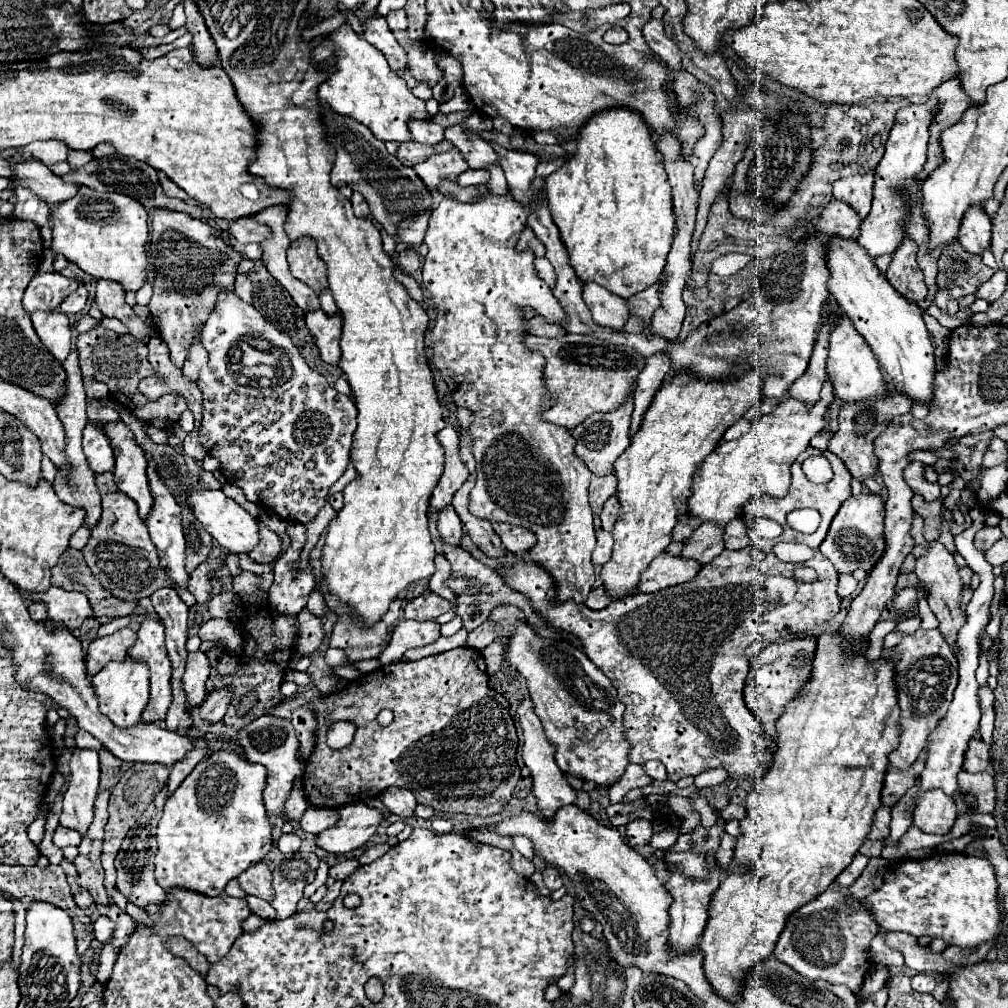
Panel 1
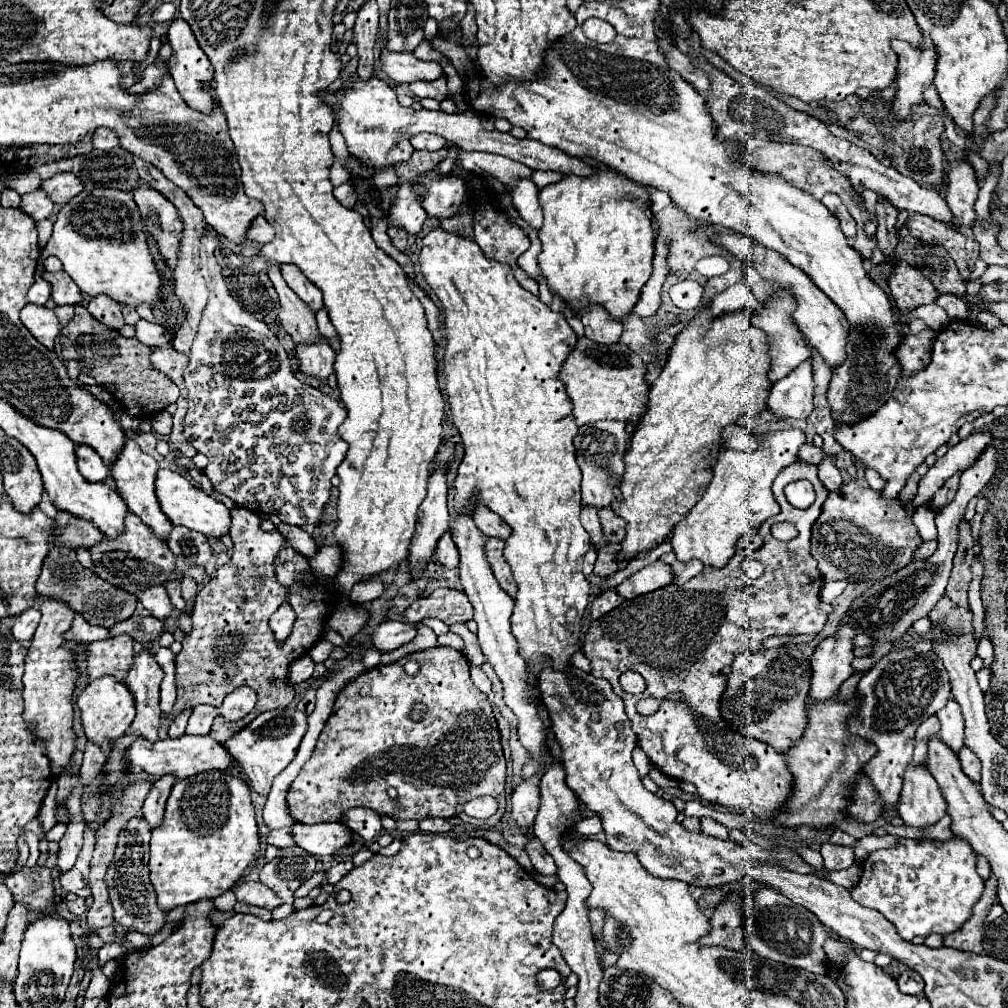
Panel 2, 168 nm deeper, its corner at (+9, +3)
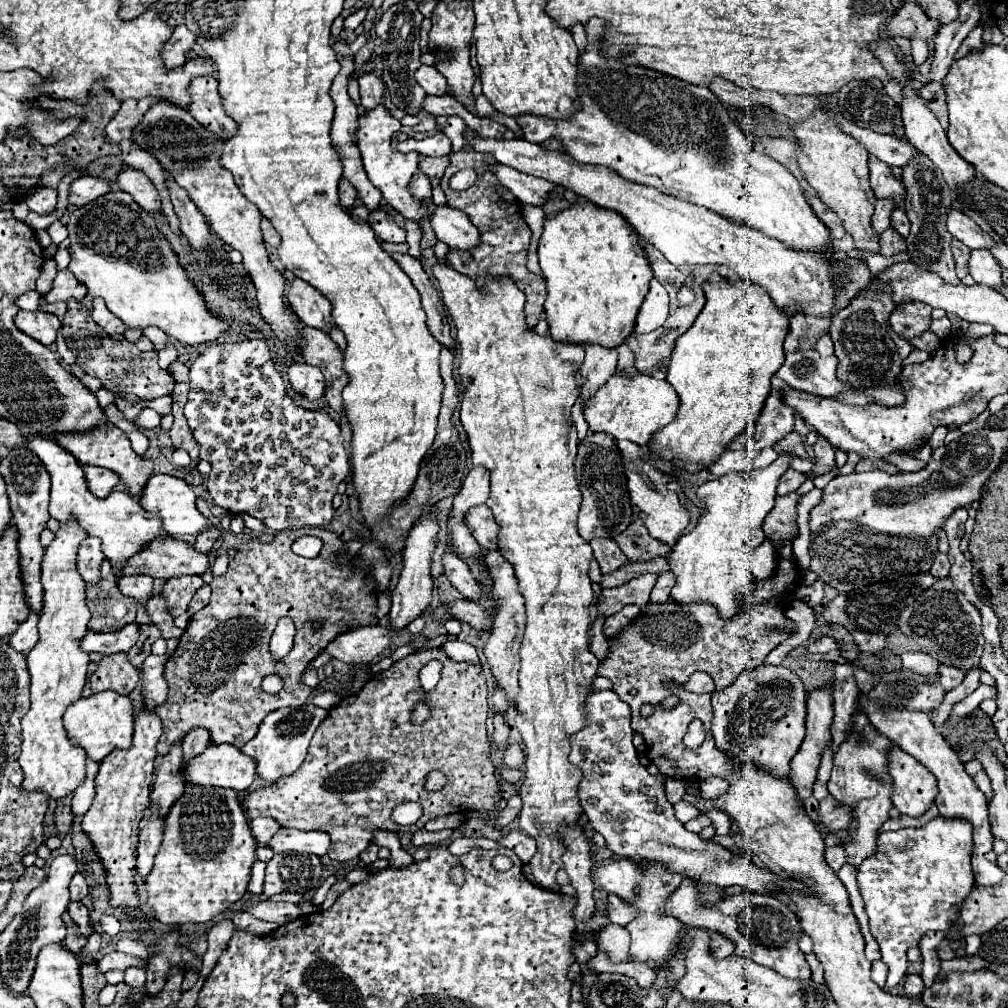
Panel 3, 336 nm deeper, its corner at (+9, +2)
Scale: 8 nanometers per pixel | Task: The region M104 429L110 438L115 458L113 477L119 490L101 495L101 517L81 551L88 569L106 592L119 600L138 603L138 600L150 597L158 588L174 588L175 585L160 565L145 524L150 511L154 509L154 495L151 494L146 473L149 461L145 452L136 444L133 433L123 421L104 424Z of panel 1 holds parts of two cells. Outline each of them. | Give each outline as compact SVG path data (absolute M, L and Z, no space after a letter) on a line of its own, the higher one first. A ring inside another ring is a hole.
M123 421L104 424L104 429L115 458L113 477L117 488L134 500L141 520L146 521L154 509L154 495L147 478L149 461L145 452L136 444L133 433Z
M119 489L116 492L104 492L101 495L101 505L101 517L97 526L93 526L90 540L81 551L88 569L98 578L102 588L114 595L114 598L137 603L142 598L150 597L158 588L174 588L171 578L168 578L160 565L148 527L141 520L134 500Z

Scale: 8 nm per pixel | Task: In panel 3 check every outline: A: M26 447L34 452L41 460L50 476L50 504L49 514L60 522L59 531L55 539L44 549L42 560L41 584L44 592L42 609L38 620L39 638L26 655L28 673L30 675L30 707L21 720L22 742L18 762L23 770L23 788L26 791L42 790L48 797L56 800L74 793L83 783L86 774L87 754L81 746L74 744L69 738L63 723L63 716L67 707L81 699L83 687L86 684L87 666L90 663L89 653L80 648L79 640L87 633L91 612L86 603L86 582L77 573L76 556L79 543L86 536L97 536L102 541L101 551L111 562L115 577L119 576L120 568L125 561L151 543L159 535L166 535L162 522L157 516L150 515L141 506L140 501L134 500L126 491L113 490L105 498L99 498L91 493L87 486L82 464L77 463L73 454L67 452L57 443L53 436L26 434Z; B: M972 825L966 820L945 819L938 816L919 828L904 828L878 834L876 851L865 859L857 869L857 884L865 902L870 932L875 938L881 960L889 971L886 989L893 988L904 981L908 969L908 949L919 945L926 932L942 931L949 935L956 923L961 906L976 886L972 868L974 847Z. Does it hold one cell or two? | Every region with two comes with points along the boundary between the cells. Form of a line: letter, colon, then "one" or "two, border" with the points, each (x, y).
A: two, border (60, 525), (66, 522), (75, 522), (88, 534)
B: one

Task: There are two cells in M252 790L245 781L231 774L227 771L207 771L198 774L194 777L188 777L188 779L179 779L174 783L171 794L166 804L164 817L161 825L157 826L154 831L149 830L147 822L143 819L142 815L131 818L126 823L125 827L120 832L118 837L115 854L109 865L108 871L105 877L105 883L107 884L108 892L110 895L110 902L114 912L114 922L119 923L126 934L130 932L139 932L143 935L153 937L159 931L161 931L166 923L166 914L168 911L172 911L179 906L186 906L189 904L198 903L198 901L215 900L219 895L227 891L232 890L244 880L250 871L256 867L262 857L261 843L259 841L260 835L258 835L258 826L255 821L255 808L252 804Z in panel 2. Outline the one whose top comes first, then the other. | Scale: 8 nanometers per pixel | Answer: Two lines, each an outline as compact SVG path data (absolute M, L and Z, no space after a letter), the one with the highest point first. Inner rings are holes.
M228 770L176 780L162 823L150 839L149 880L161 911L215 900L258 865L263 854L251 795L250 786Z
M142 815L131 818L120 832L115 854L106 873L105 883L114 912L114 922L119 923L126 934L135 931L153 937L166 923L166 913L159 908L156 893L149 880L151 835L152 831Z

